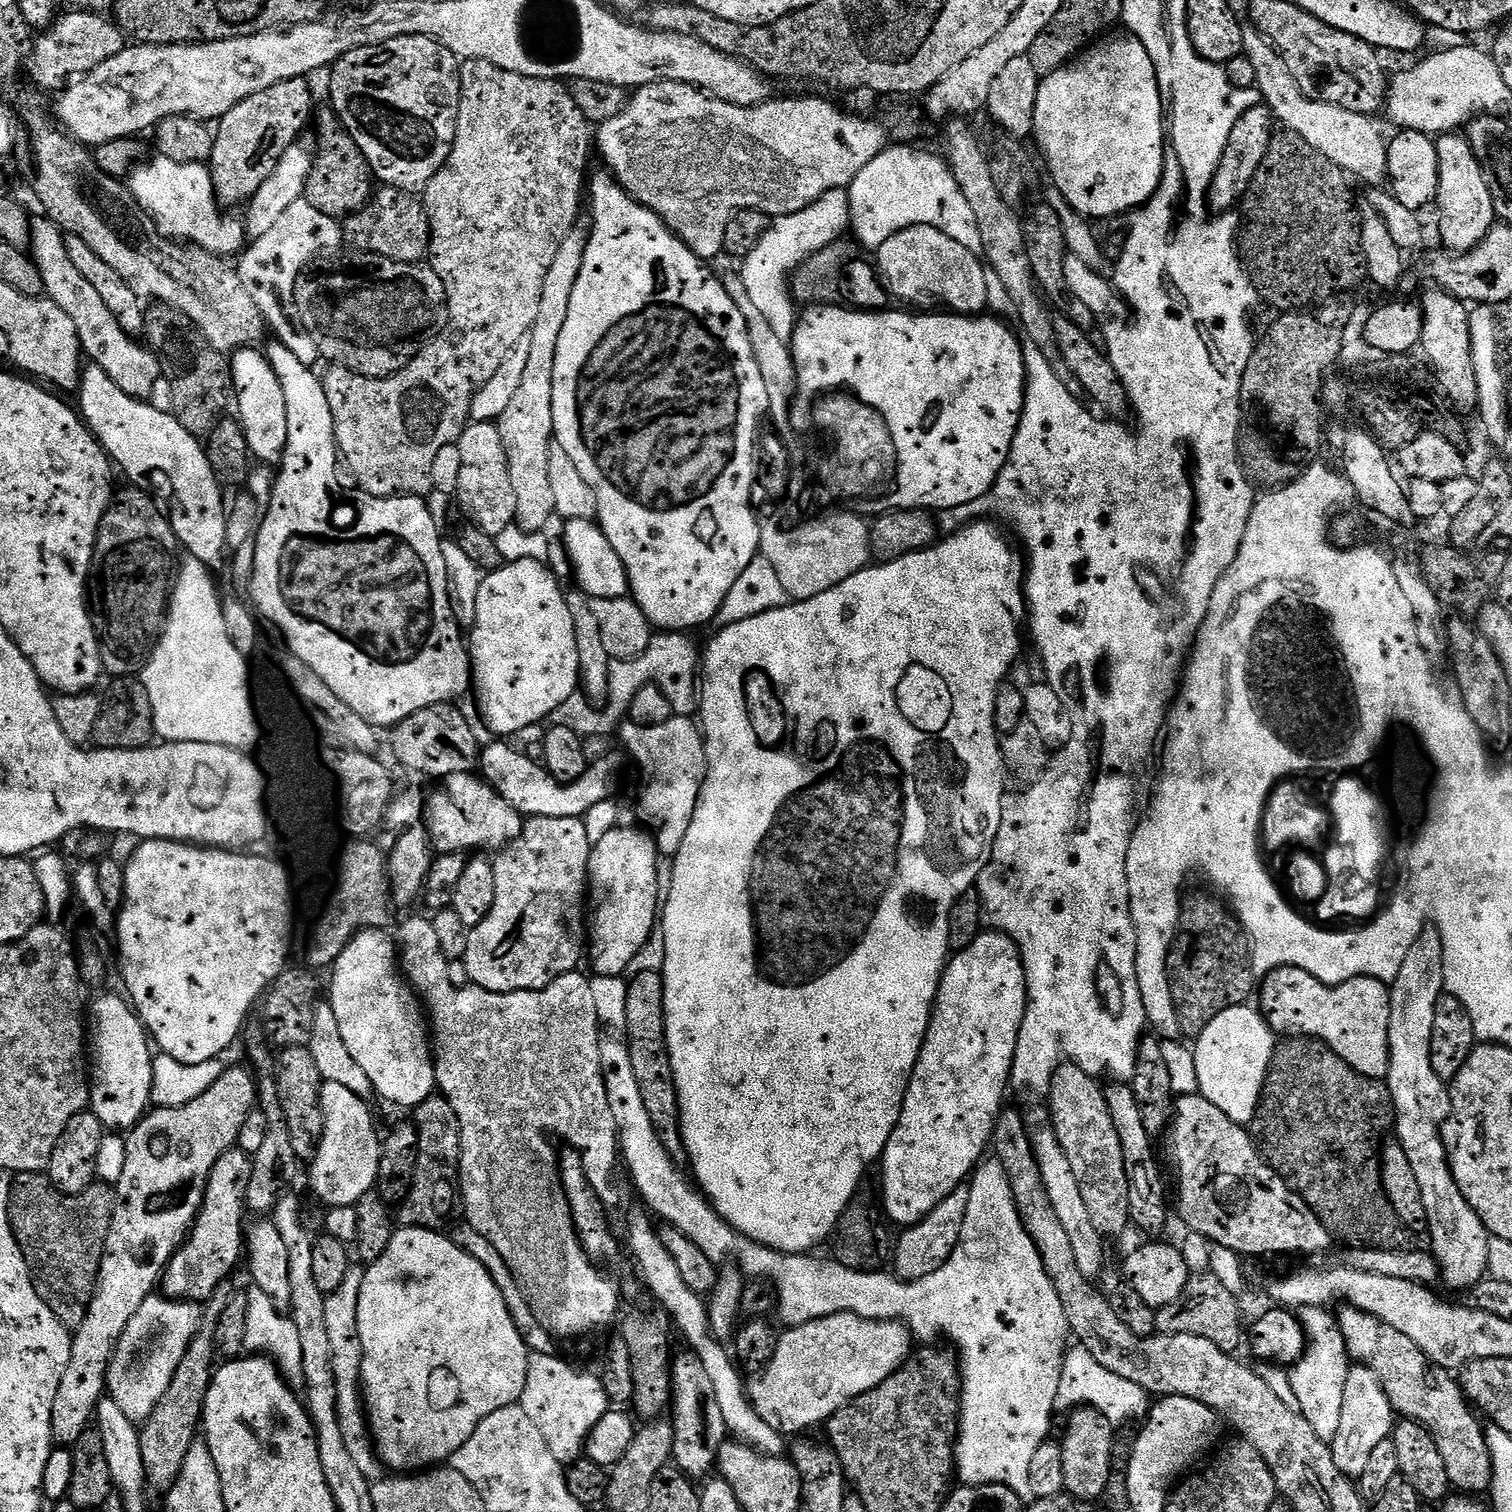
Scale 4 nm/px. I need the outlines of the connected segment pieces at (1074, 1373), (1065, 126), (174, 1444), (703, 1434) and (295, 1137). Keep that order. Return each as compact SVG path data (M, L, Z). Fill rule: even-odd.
M1072 1347L1064 1354L1062 1378L1058 1384L1056 1399L1057 1413L1068 1414L1077 1406L1087 1406L1097 1408L1113 1426L1124 1426L1129 1422L1136 1422L1132 1420L1139 1421L1149 1411L1150 1394L1142 1390L1142 1386L1126 1382L1126 1378L1118 1378L1118 1374L1110 1374L1110 1370L1106 1370L1106 1366L1102 1366L1102 1362L1098 1362L1084 1348Z
M1123 34L1100 38L1079 56L1068 61L1063 68L1054 70L1049 76L1043 77L1038 86L1038 102L1034 102L1034 130L1032 136L1038 147L1044 151L1044 160L1048 163L1048 172L1052 175L1051 183L1062 190L1066 201L1087 218L1097 216L1104 220L1107 216L1120 216L1123 212L1131 213L1139 210L1151 200L1152 195L1158 190L1160 179L1164 173L1164 157L1166 155L1166 101L1160 95L1156 67L1150 62L1150 54L1146 54L1146 46L1137 36Z
M225 1282L219 1284L214 1290L211 1300L203 1305L203 1316L201 1318L200 1330L189 1344L186 1354L182 1357L182 1362L178 1365L177 1373L174 1374L173 1381L170 1382L169 1389L163 1394L161 1401L154 1408L148 1420L145 1420L140 1428L140 1442L142 1444L142 1466L145 1470L145 1476L148 1479L147 1487L160 1494L167 1493L172 1488L174 1482L179 1478L182 1470L182 1462L186 1462L186 1454L190 1450L190 1446L197 1443L198 1429L202 1424L204 1414L204 1399L208 1393L208 1387L212 1384L212 1374L214 1371L214 1363L212 1359L217 1359L216 1350L216 1327L222 1318L222 1310L226 1310L226 1306L230 1304L230 1298L234 1294L234 1288L231 1283Z
M684 1350L681 1356L679 1353L672 1361L670 1419L674 1430L674 1464L689 1478L707 1477L707 1472L717 1467L720 1448L725 1444L729 1431L724 1425L713 1383L703 1369L702 1362L691 1350Z
M306 1046L284 1048L281 1053L274 1075L278 1082L282 1110L286 1114L286 1126L290 1126L290 1142L294 1145L297 1161L311 1162L320 1149L320 1139L324 1133L324 1109L320 1106L320 1091L326 1081L318 1070L318 1062L314 1062L314 1054Z

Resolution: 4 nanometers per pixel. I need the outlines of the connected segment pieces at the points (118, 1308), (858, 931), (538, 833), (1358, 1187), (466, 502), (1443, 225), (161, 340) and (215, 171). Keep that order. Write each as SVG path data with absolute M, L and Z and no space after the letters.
M225 1067L224 1073L218 1078L218 1082L214 1082L214 1086L210 1086L210 1090L206 1090L198 1098L194 1098L190 1102L186 1102L182 1106L174 1106L173 1108L153 1107L151 1111L144 1116L142 1120L134 1128L127 1133L124 1145L126 1146L126 1166L122 1169L122 1178L114 1185L116 1190L116 1205L114 1206L114 1218L110 1226L110 1234L106 1238L106 1246L102 1254L102 1262L98 1270L98 1278L96 1279L96 1289L94 1290L94 1298L88 1307L86 1318L82 1318L82 1326L78 1326L72 1332L72 1345L70 1346L70 1362L66 1362L66 1370L62 1374L62 1382L58 1382L58 1394L54 1394L54 1406L52 1407L52 1439L57 1445L71 1446L78 1442L78 1438L82 1438L82 1434L89 1431L90 1425L93 1423L96 1415L96 1406L100 1403L106 1392L107 1370L111 1364L112 1355L116 1350L116 1341L119 1339L126 1324L130 1322L131 1316L146 1298L153 1295L157 1291L158 1285L163 1281L164 1272L168 1268L168 1263L171 1262L173 1254L179 1250L184 1241L187 1240L189 1232L192 1231L192 1223L195 1222L196 1216L200 1212L200 1207L204 1205L204 1191L208 1189L208 1179L214 1170L214 1162L218 1162L218 1158L222 1154L226 1154L226 1150L237 1147L236 1139L242 1130L242 1122L246 1122L246 1118L257 1107L256 1099L256 1080L253 1073L247 1067L232 1068Z
M969 522L969 524L967 524L967 526L966 526L966 527L965 527L965 528L962 528L962 529L960 529L960 531L959 531L959 532L954 532L954 533L951 533L951 534L948 534L948 535L945 535L945 536L944 536L944 537L943 537L943 538L940 538L940 539L937 539L937 541L936 541L936 543L935 543L935 544L933 544L933 545L932 545L932 547L931 547L931 548L923 548L923 550L921 550L921 552L911 552L911 553L910 553L910 554L906 554L906 555L905 555L905 556L903 556L903 557L902 557L902 558L898 558L898 559L897 559L897 560L891 560L891 562L889 562L889 563L888 563L888 564L882 564L882 563L879 563L879 562L876 562L876 563L873 563L873 564L872 564L872 565L871 565L871 566L869 566L869 567L866 567L866 568L863 568L863 569L862 569L862 570L861 570L861 572L859 572L859 573L858 573L858 574L854 574L854 575L853 575L853 576L851 576L851 577L850 577L850 578L846 578L846 582L842 582L842 583L841 583L841 584L839 584L839 585L838 585L838 586L834 586L834 587L833 587L833 588L831 588L831 589L830 589L830 590L826 590L826 594L818 594L818 595L817 595L817 596L815 596L815 597L814 597L814 598L810 598L810 599L809 599L809 600L798 600L798 601L795 601L795 602L789 602L789 603L787 603L787 604L785 604L785 605L784 605L784 607L782 607L782 608L775 608L775 609L774 609L774 610L766 610L766 614L758 614L758 615L757 615L757 616L755 616L755 617L754 617L754 618L746 618L746 619L745 619L745 620L743 620L743 621L742 621L742 622L734 622L734 623L733 623L733 624L726 624L726 625L723 625L723 627L721 627L721 628L720 628L720 629L719 629L719 631L720 631L720 633L718 633L718 634L717 634L717 636L716 636L716 637L714 637L714 638L713 638L713 640L712 640L712 641L710 641L710 642L709 642L709 644L708 644L708 649L706 649L706 650L705 650L705 649L703 649L703 652L702 652L702 683L701 683L701 684L700 684L700 685L699 685L699 688L698 688L698 717L699 717L699 716L700 716L700 720L699 720L699 719L698 719L698 724L699 724L699 727L700 727L700 728L701 728L701 729L702 729L702 735L703 735L703 737L704 737L704 762L705 762L705 765L706 765L706 767L705 767L705 770L704 770L704 781L703 781L703 782L702 782L702 786L701 786L701 787L700 787L700 797L699 797L699 798L698 798L698 802L697 802L697 803L696 803L696 809L695 809L695 810L694 810L694 818L693 818L693 819L692 819L692 821L691 821L691 822L690 822L690 830L686 830L686 838L682 838L682 846L681 846L681 847L680 847L680 848L679 848L679 850L677 850L677 851L676 851L676 854L675 854L675 857L674 857L674 859L673 859L673 860L672 860L672 861L671 861L671 864L672 864L672 863L673 863L673 864L672 864L672 881L670 881L670 882L669 882L669 884L668 884L668 881L667 881L667 884L666 884L666 895L665 895L665 896L664 896L664 897L663 897L663 900L662 900L662 915L661 915L661 916L660 916L660 917L659 917L659 920L658 920L658 932L659 932L659 935L660 935L660 932L661 932L661 934L662 934L662 935L660 935L660 936L661 936L661 937L662 937L662 941L663 941L663 943L664 943L664 946L665 946L665 962L664 962L664 967L663 967L663 969L662 969L662 975L663 975L663 977L664 977L664 1017L665 1017L665 1018L666 1018L666 1042L667 1042L667 1043L668 1043L668 1053L669 1053L669 1054L670 1054L670 1066L671 1066L671 1067L672 1067L672 1069L673 1069L673 1070L674 1070L674 1082L675 1082L675 1083L676 1083L676 1093L677 1093L677 1094L678 1094L678 1102L679 1102L679 1103L680 1103L680 1129L681 1129L681 1130L682 1130L682 1138L683 1138L683 1139L684 1139L684 1155L685 1155L685 1157L686 1157L686 1160L687 1160L687 1163L689 1163L689 1162L690 1162L690 1163L692 1163L692 1170L693 1170L693 1172L694 1172L694 1173L695 1173L695 1174L696 1174L696 1176L695 1176L695 1175L694 1175L694 1178L695 1178L695 1181L696 1181L696 1182L697 1182L697 1183L698 1183L698 1188L699 1188L699 1191L700 1191L700 1192L701 1192L701 1193L703 1193L703 1195L704 1195L704 1196L705 1196L705 1197L707 1197L707 1199L708 1199L708 1200L709 1200L709 1201L710 1201L710 1203L711 1203L711 1205L712 1205L712 1207L713 1207L713 1208L715 1208L715 1209L716 1209L716 1212L717 1212L717 1214L718 1214L718 1215L720 1215L720 1217L721 1217L721 1218L723 1218L723 1220L724 1220L724 1221L725 1221L725 1222L726 1222L726 1223L728 1223L728 1225L730 1225L730 1227L731 1227L731 1228L735 1228L735 1229L736 1229L736 1231L738 1231L738 1232L740 1232L740 1233L741 1233L741 1234L743 1234L743 1235L744 1235L744 1236L745 1236L745 1237L746 1237L746 1238L750 1238L750 1239L751 1239L751 1240L753 1240L753 1241L754 1241L754 1242L755 1242L755 1244L763 1244L763 1245L764 1245L764 1247L766 1247L766 1248L773 1248L773 1250L774 1250L774 1251L775 1251L775 1252L783 1252L783 1253L785 1253L785 1254L808 1254L808 1253L811 1253L811 1252L812 1252L812 1251L813 1251L813 1250L816 1250L816 1249L812 1249L812 1248L816 1248L816 1247L818 1247L818 1246L819 1246L819 1244L820 1244L820 1243L822 1243L822 1242L823 1242L823 1240L824 1240L824 1239L826 1239L826 1238L827 1238L827 1236L828 1236L828 1239L829 1239L829 1237L831 1237L831 1236L832 1236L832 1235L833 1235L833 1233L835 1233L835 1230L836 1230L836 1224L837 1224L837 1222L839 1222L839 1221L840 1221L840 1215L841 1215L841 1214L843 1214L843 1212L844 1212L844 1211L845 1211L845 1210L846 1210L846 1206L847 1206L847 1205L848 1205L848 1204L849 1204L849 1202L850 1202L850 1201L852 1201L852 1198L853 1198L853 1196L855 1196L855 1195L857 1195L857 1192L858 1192L858 1189L859 1189L859 1188L856 1188L856 1187L858 1187L858 1186L859 1186L859 1184L860 1184L860 1179L862 1179L862 1178L863 1178L863 1176L864 1176L864 1171L866 1171L866 1170L867 1170L867 1168L868 1168L868 1167L870 1167L870 1166L871 1166L871 1164L872 1164L872 1163L874 1163L874 1162L875 1162L875 1160L876 1160L876 1163L877 1163L877 1161L879 1161L879 1160L880 1160L880 1159L881 1159L881 1157L883 1157L883 1154L884 1154L884 1147L885 1147L885 1146L886 1146L886 1142L887 1142L887 1141L888 1141L888 1139L889 1139L889 1138L890 1138L890 1134L894 1134L894 1126L895 1126L895 1125L896 1125L896 1123L897 1123L897 1122L898 1122L898 1118L899 1118L899 1117L900 1117L900 1111L901 1111L901 1110L902 1110L902 1106L903 1106L903 1105L904 1105L904 1095L905 1095L905 1094L906 1094L906 1090L907 1090L907 1089L908 1089L908 1083L909 1083L909 1082L910 1082L910 1078L911 1078L911 1077L912 1077L912 1071L913 1071L913 1070L914 1070L914 1066L915 1066L915 1065L916 1065L916 1063L917 1063L917 1062L918 1062L918 1054L919 1054L919 1053L920 1053L920 1051L921 1051L921 1050L922 1050L922 1042L923 1042L923 1041L924 1041L924 1039L925 1039L925 1038L926 1038L926 1030L927 1030L927 1029L928 1029L928 1023L929 1023L929 1022L930 1022L930 1018L931 1018L931 1017L932 1017L932 1003L933 1003L933 1002L934 1002L934 1001L936 1001L936 991L937 991L937 990L938 990L938 986L939 986L939 985L940 985L940 977L941 977L941 976L943 976L943 975L944 975L944 965L945 965L945 964L947 964L947 963L948 963L948 961L949 961L949 959L950 959L950 949L949 949L949 946L948 946L948 939L949 939L949 938L950 938L950 910L951 910L951 909L952 909L952 907L953 907L953 906L954 906L954 902L958 902L958 898L959 898L959 897L960 897L960 895L961 895L961 894L962 894L962 893L963 893L963 892L967 892L967 891L969 891L969 889L971 889L971 888L972 888L972 887L973 887L973 885L975 885L975 884L976 884L976 883L977 883L977 881L979 881L979 879L980 879L980 875L981 875L981 874L982 874L982 870L983 870L983 869L984 869L984 867L985 867L985 866L986 866L986 862L987 862L987 861L988 861L988 860L989 860L989 858L990 858L990 857L991 857L991 856L992 856L992 847L993 847L993 846L994 846L994 842L995 842L995 841L996 841L996 839L997 839L997 838L998 838L998 826L999 826L999 825L1000 825L1000 823L1001 823L1001 822L1002 822L1002 806L1003 806L1003 805L1004 805L1004 797L1005 797L1005 795L1006 795L1006 789L1004 789L1004 776L1005 776L1005 777L1006 777L1006 769L1005 769L1005 767L1004 767L1004 753L1003 753L1003 751L1002 751L1002 740L1001 740L1001 737L1000 737L1000 736L999 736L999 735L998 735L998 733L997 733L997 728L996 728L996 726L995 726L995 704L996 704L996 696L997 696L997 695L998 695L998 694L999 694L999 690L1000 690L1000 688L1001 688L1001 685L1003 685L1003 684L1004 684L1004 683L1005 683L1005 681L1007 681L1007 680L1008 680L1008 679L1009 679L1009 678L1007 678L1007 676L1008 676L1008 671L1010 671L1010 670L1011 670L1011 668L1012 668L1012 663L1014 663L1014 662L1015 662L1015 660L1016 660L1016 659L1018 659L1018 658L1019 658L1019 656L1020 656L1020 619L1022 619L1022 618L1023 618L1023 619L1025 619L1025 616L1026 616L1026 597L1025 597L1025 595L1024 595L1024 578L1025 578L1025 575L1026 575L1026 564L1025 564L1025 561L1024 561L1024 560L1023 560L1023 559L1021 559L1021 557L1020 557L1020 560L1019 560L1019 558L1018 558L1018 557L1016 557L1016 556L1015 556L1015 554L1014 554L1014 553L1012 553L1012 548L1011 548L1011 546L1010 546L1010 545L1008 545L1008 540L1007 540L1007 538L1006 538L1006 537L1004 537L1004 536L1003 536L1003 534L1002 534L1002 533L1000 533L1000 532L999 532L999 530L998 530L998 529L996 529L996 528L995 528L995 526L994 526L994 525L992 525L992 524L988 524L988 523L992 523L992 522Z
M534 816L523 821L522 827L515 833L516 837L509 839L495 853L490 867L492 877L492 902L488 906L488 913L474 925L467 929L462 941L462 961L468 971L468 979L475 987L485 988L491 992L521 992L546 987L551 980L567 972L577 971L580 960L580 939L586 936L586 885L588 882L588 859L592 853L593 844L588 840L586 826L583 819L571 816L570 818L546 818Z
M1293 1036L1277 1043L1276 1052L1272 1055L1272 1061L1264 1079L1264 1089L1260 1095L1256 1116L1252 1120L1250 1131L1253 1137L1258 1138L1260 1155L1303 1198L1306 1206L1310 1206L1310 1210L1314 1210L1314 1214L1318 1214L1318 1218L1326 1226L1326 1230L1332 1233L1337 1241L1345 1240L1342 1241L1345 1245L1354 1248L1373 1248L1386 1251L1406 1250L1413 1247L1414 1234L1402 1222L1402 1218L1398 1218L1398 1214L1394 1214L1394 1206L1390 1206L1390 1198L1386 1198L1386 1190L1380 1177L1379 1155L1382 1141L1385 1139L1383 1136L1387 1132L1389 1135L1393 1131L1395 1119L1396 1107L1392 1101L1392 1091L1388 1089L1384 1080L1366 1078L1362 1074L1358 1074L1358 1070L1354 1070L1349 1064L1342 1062L1342 1058L1338 1058L1338 1054L1334 1054L1334 1050L1322 1040L1316 1040L1313 1036Z
M469 423L460 436L462 450L462 475L458 477L458 490L454 497L460 503L460 512L467 523L480 528L485 534L496 537L513 524L516 518L514 485L510 482L510 470L506 462L506 446L502 446L502 434L495 423Z
M1444 134L1436 140L1436 153L1438 154L1438 178L1440 179L1440 191L1436 194L1435 207L1440 207L1440 240L1449 252L1472 252L1486 238L1486 234L1497 223L1498 217L1494 210L1494 202L1488 185L1488 175L1484 173L1484 167L1476 156L1472 144L1464 134Z
M156 302L145 311L142 336L147 347L151 348L160 359L160 370L166 384L168 380L168 388L172 391L172 405L170 405L172 415L178 422L182 422L182 426L186 426L191 436L207 438L214 430L214 426L225 419L227 412L224 411L230 408L234 400L232 365L229 357L210 344L208 339L198 331L189 316L168 304Z
M299 76L293 80L286 82L278 82L274 86L270 86L266 90L262 90L258 94L250 94L250 98L246 98L242 102L238 102L238 106L234 106L230 110L226 110L226 114L220 117L218 127L214 132L214 139L212 141L212 158L210 161L210 171L212 174L212 184L216 187L216 199L220 201L221 205L228 206L228 204L240 204L251 200L253 194L262 186L262 182L266 182L266 178L270 178L270 174L274 174L274 166L278 166L278 162L282 158L282 154L286 154L286 150L290 150L290 146L297 143L301 139L300 131L308 124L308 119L313 119L314 108L312 112L312 88L308 85L309 81L305 77Z

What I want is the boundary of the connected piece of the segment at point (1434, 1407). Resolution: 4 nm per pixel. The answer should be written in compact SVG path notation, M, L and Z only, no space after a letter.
M1344 1306L1335 1317L1340 1323L1349 1357L1378 1374L1393 1413L1430 1430L1434 1442L1438 1442L1442 1462L1446 1462L1446 1474L1450 1474L1453 1489L1460 1494L1487 1493L1492 1487L1492 1459L1486 1428L1480 1425L1481 1417L1461 1390L1459 1379L1449 1369L1433 1366L1428 1355L1414 1346L1406 1334L1394 1330L1394 1326L1382 1322L1374 1314Z

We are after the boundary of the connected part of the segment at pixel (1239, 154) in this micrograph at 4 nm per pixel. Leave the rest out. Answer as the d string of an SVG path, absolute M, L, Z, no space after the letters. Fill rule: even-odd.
M1263 102L1246 110L1246 114L1242 114L1242 118L1234 122L1234 130L1230 130L1230 138L1226 138L1226 150L1218 162L1208 191L1208 206L1213 213L1223 214L1233 211L1247 196L1254 174L1258 174L1258 166L1262 166L1266 154L1274 143L1272 124L1274 125L1272 112Z

